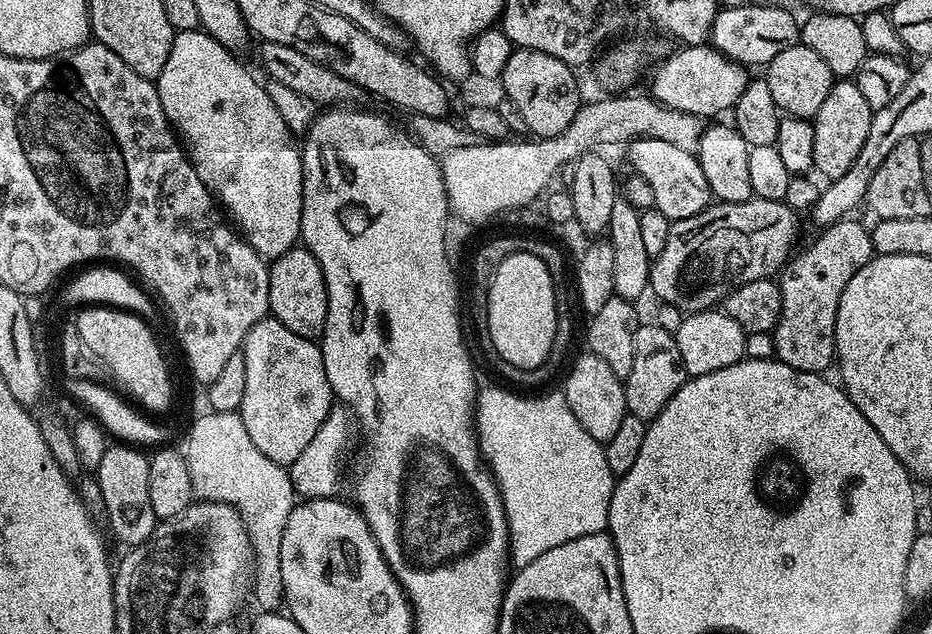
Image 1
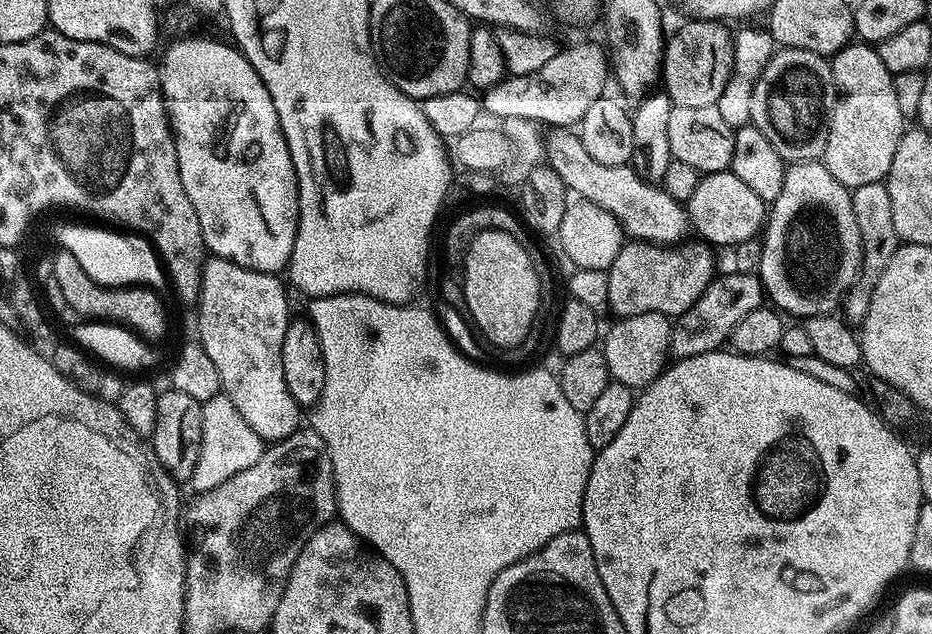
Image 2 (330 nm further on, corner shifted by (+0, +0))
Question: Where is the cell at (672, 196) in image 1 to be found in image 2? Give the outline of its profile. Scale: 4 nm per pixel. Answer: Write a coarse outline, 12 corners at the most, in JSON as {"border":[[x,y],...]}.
{"border":[[730,170],[701,175],[686,201],[701,241],[744,244],[765,200]]}

